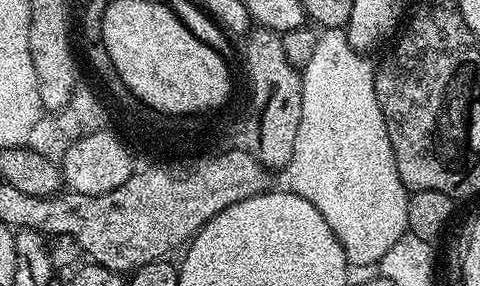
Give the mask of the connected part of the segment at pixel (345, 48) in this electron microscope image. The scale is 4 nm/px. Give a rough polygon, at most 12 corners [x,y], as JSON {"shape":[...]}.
{"shape":[[324,30],[302,68],[291,193],[375,267],[408,196],[374,66]]}

